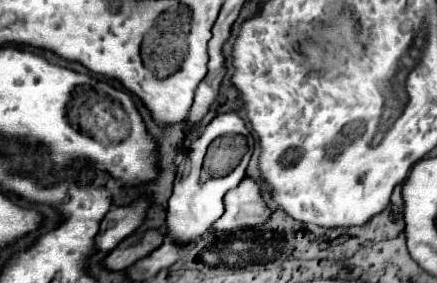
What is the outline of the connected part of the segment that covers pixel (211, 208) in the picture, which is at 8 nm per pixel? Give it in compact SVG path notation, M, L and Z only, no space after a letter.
M224 113L224 115L218 115L214 117L206 127L204 131L198 135L198 139L194 139L194 143L186 149L186 155L182 157L182 163L178 165L178 171L176 171L176 179L174 179L174 193L168 201L168 213L166 213L166 239L170 239L172 243L178 243L178 245L190 245L194 243L200 235L204 235L206 231L210 231L210 227L222 217L222 211L224 211L224 195L238 187L238 183L244 179L246 175L246 165L248 165L248 159L250 159L250 151L244 155L244 159L240 161L240 165L228 173L226 177L218 177L218 179L208 179L204 185L198 183L200 179L200 169L202 169L202 159L206 155L206 149L208 149L208 143L212 143L216 137L220 135L244 135L250 139L250 131L246 129L244 121L236 115L236 113Z

